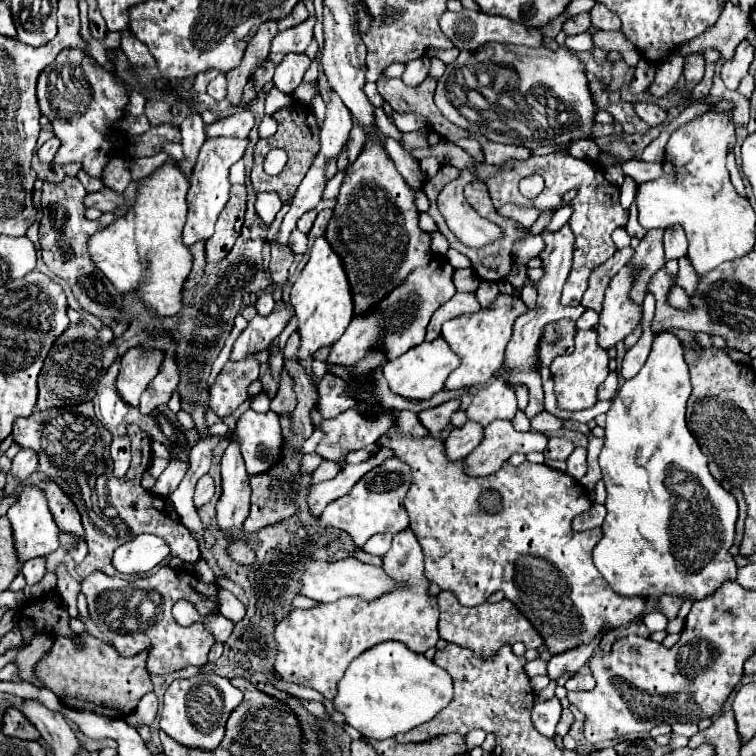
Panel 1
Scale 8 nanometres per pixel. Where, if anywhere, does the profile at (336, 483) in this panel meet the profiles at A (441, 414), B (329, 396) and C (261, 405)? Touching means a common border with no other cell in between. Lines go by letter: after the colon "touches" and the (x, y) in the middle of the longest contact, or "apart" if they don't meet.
A: apart
B: apart
C: apart

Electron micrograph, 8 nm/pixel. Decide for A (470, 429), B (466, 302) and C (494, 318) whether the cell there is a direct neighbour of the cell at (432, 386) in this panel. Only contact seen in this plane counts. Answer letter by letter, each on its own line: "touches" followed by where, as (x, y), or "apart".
A: apart
B: touches (433, 339)
C: touches (457, 356)

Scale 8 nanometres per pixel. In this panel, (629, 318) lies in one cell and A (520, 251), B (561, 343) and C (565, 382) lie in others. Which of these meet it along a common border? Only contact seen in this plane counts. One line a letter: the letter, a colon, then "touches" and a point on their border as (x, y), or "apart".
A: apart
B: apart
C: touches (598, 342)

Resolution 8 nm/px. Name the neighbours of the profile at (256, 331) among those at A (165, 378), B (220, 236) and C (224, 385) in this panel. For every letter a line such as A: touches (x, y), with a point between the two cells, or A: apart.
A: apart
B: apart
C: touches (241, 359)

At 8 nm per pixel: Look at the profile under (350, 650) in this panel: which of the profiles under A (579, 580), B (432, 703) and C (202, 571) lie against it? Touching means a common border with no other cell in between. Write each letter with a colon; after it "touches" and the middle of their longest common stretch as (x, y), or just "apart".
A: touches (422, 551)
B: touches (368, 649)
C: apart

